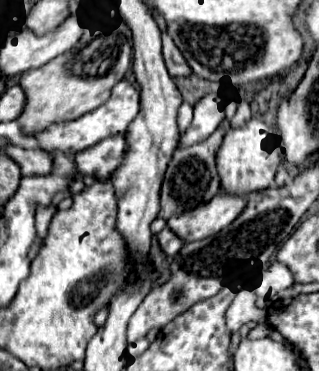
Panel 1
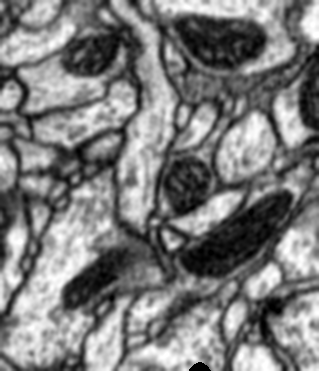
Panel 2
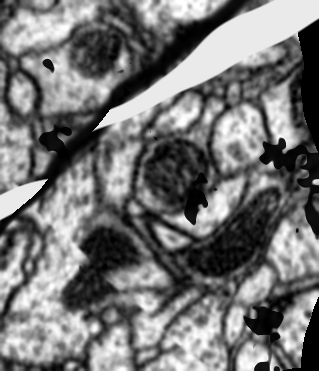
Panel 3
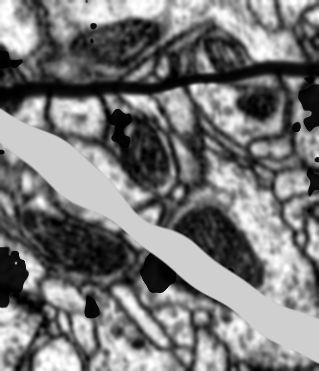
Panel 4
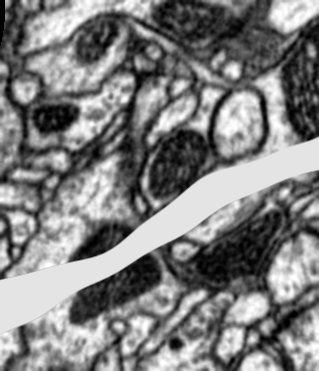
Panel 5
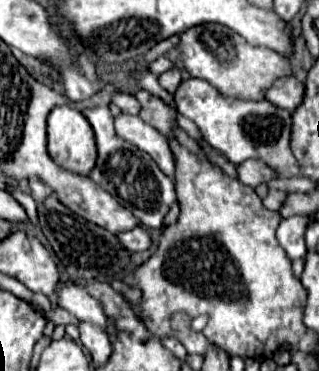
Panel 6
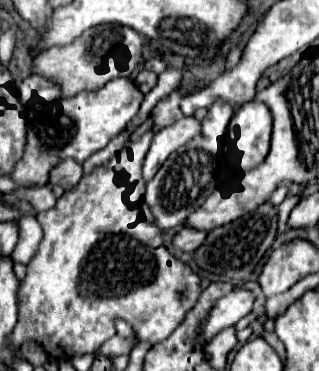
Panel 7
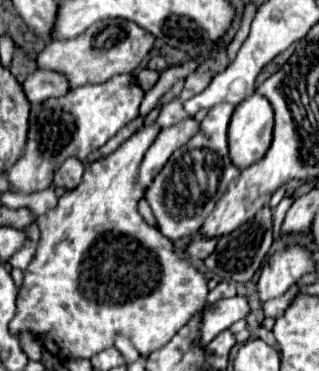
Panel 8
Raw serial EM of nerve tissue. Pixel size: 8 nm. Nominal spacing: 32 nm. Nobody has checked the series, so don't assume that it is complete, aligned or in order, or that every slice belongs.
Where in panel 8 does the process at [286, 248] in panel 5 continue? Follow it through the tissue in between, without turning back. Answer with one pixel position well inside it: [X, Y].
[284, 269]

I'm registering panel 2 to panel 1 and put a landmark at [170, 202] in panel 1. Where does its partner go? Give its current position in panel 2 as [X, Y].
[168, 201]

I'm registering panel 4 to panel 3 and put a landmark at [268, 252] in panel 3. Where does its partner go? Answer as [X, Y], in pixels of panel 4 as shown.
[39, 266]

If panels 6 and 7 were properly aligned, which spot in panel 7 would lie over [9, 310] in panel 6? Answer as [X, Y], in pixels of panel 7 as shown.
[309, 310]

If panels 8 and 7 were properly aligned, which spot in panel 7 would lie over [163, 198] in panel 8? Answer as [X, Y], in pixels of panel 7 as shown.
[160, 194]

